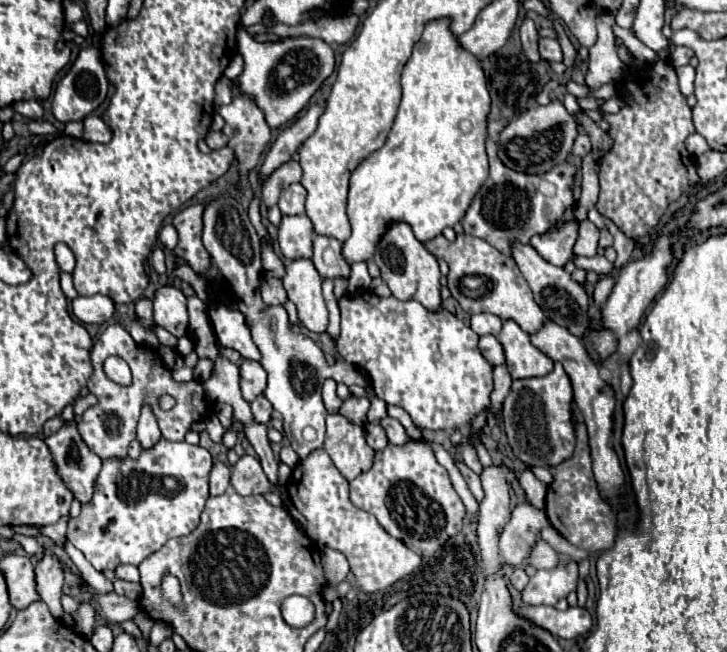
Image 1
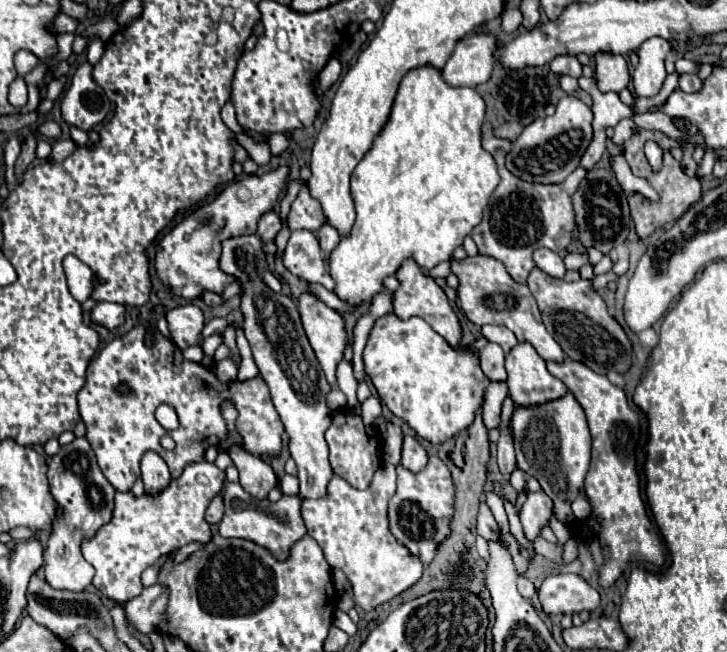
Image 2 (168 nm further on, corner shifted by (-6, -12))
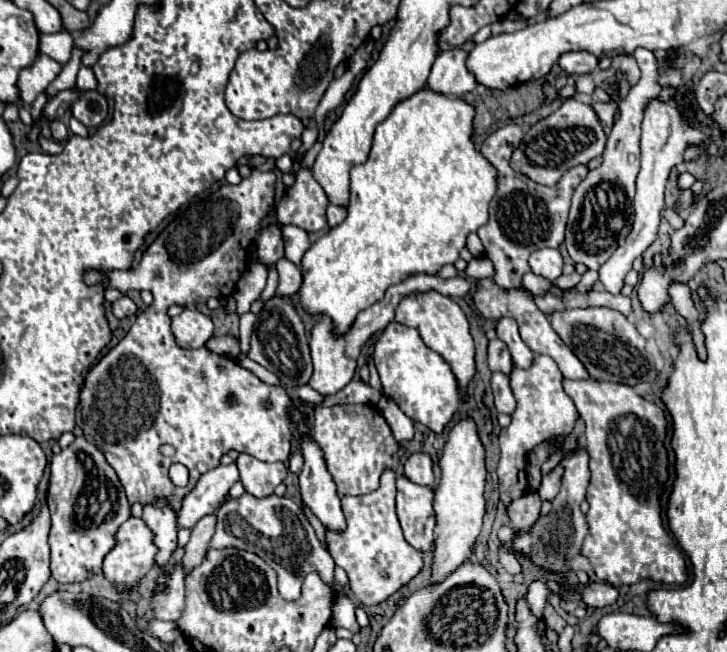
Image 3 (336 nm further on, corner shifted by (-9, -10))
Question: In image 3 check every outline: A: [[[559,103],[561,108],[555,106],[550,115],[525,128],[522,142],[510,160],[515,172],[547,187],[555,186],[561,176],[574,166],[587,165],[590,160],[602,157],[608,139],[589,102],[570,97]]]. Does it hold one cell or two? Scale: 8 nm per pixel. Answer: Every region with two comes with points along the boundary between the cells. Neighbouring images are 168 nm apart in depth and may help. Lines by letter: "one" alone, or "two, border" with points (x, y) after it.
A: one

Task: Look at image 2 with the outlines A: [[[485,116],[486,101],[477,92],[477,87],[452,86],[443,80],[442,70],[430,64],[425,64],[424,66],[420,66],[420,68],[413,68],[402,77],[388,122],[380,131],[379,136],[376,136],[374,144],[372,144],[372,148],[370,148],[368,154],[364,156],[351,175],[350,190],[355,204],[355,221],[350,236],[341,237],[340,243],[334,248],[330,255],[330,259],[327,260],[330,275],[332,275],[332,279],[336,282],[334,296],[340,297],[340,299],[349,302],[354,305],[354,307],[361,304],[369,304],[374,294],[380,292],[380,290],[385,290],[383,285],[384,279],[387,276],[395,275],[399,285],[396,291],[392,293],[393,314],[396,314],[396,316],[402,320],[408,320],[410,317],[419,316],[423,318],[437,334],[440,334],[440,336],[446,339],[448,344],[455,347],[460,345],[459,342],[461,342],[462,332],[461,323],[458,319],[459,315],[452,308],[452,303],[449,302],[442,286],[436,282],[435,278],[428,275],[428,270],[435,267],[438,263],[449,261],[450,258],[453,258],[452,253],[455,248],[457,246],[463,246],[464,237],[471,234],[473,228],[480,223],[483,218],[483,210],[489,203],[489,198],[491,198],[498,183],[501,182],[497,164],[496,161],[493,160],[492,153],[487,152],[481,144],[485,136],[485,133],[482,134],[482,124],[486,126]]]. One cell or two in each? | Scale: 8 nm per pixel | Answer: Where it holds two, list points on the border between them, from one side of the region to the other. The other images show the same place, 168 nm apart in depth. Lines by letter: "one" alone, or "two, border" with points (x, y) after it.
A: two, border (427, 272), (411, 257), (408, 257), (395, 270), (395, 274)

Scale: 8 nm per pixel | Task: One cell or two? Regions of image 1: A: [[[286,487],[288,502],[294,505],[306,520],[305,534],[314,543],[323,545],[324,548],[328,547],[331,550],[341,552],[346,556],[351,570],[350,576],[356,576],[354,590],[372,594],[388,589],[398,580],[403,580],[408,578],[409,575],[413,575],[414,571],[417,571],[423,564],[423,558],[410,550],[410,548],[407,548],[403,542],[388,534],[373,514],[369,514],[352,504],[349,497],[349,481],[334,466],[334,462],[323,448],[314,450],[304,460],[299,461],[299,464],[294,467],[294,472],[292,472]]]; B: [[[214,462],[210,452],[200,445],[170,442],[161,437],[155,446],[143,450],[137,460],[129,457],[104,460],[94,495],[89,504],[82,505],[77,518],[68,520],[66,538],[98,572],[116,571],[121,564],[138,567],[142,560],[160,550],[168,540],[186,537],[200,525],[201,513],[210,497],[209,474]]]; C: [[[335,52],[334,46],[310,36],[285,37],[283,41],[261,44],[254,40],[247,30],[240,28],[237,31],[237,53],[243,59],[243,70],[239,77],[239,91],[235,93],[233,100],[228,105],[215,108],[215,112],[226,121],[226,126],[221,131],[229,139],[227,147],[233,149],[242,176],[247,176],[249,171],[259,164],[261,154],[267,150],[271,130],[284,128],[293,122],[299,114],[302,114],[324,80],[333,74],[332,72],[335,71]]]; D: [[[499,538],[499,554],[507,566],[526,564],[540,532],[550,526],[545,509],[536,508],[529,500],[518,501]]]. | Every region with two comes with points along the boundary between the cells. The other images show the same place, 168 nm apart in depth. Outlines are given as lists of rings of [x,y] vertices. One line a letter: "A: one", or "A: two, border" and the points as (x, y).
A: one
B: one
C: two, border (238, 92), (246, 93), (253, 97), (263, 112), (265, 122), (271, 129)
D: one

